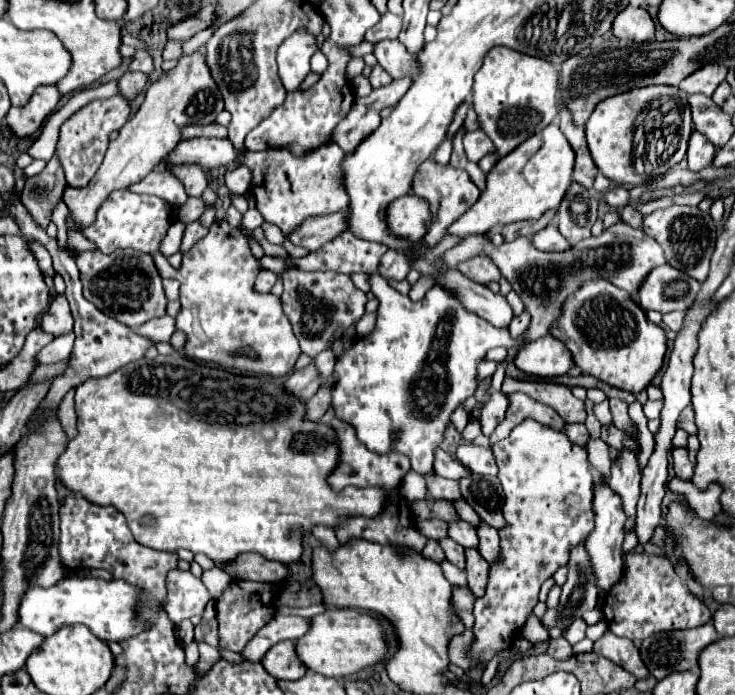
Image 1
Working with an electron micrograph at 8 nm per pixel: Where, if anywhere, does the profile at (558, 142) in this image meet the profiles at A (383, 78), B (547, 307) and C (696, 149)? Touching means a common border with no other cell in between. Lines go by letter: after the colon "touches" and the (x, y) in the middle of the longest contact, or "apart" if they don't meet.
A: apart
B: touches (475, 234)
C: apart

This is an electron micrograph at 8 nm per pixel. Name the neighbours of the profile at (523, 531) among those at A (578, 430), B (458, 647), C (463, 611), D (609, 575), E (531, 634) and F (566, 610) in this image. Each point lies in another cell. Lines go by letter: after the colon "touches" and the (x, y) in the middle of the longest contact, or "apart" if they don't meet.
A: touches (572, 441)
B: touches (469, 647)
C: touches (472, 613)
D: touches (592, 510)
E: touches (525, 622)
F: touches (571, 549)

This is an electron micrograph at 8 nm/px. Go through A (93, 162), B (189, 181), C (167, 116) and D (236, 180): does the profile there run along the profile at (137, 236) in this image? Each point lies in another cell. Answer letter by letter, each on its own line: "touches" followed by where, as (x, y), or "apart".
A: apart
B: apart
C: touches (101, 205)
D: apart

